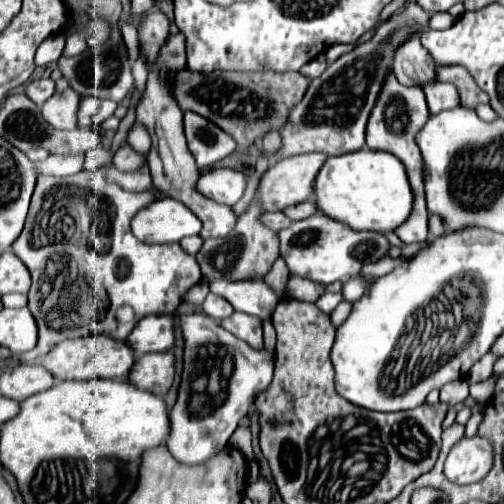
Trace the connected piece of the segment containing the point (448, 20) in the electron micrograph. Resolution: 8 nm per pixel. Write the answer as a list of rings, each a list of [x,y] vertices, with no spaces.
[[[440,12],[440,14],[432,14],[430,16],[428,28],[430,30],[444,30],[444,28],[450,28],[454,22],[456,22],[454,16],[450,16],[448,12]]]

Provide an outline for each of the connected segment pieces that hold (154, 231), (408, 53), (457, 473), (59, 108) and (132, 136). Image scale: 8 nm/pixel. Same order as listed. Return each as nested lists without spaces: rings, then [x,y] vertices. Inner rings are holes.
[[[160,198],[132,218],[132,232],[150,244],[180,242],[184,236],[198,234],[200,228],[198,216],[174,198]]]
[[[420,34],[410,36],[402,46],[396,48],[394,54],[394,74],[404,86],[424,86],[434,82],[434,60],[428,50],[420,44]]]
[[[462,438],[448,454],[444,476],[456,484],[472,484],[484,478],[492,466],[492,446],[480,438]]]
[[[68,88],[66,92],[54,94],[50,100],[46,100],[46,104],[42,106],[42,114],[50,122],[50,126],[56,126],[60,130],[72,130],[78,126],[76,114],[80,100],[82,96]]]
[[[136,124],[136,126],[130,130],[130,134],[128,134],[128,144],[130,144],[138,154],[146,156],[148,150],[150,150],[150,138],[148,138],[148,132],[146,132],[142,126]]]

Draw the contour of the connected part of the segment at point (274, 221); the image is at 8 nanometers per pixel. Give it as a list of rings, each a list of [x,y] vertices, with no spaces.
[[[268,212],[266,216],[264,216],[264,222],[268,222],[268,226],[272,226],[272,230],[282,230],[282,228],[288,228],[294,220],[290,220],[286,214],[282,214],[282,212]]]

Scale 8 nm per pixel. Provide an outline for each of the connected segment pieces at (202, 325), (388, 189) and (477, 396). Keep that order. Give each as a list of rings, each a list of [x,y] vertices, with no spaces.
[[[184,314],[180,316],[180,326],[186,340],[184,372],[178,402],[170,410],[172,434],[166,446],[178,462],[198,466],[228,444],[228,438],[248,414],[256,396],[268,388],[272,382],[274,354],[270,350],[250,348],[206,314]]]
[[[364,146],[356,152],[328,158],[326,166],[316,176],[316,204],[320,212],[338,218],[354,230],[394,232],[412,212],[414,190],[404,164],[394,154]]]
[[[490,376],[490,378],[488,378],[488,380],[484,380],[484,382],[472,384],[472,386],[470,386],[470,396],[474,398],[474,402],[476,402],[476,404],[484,406],[484,404],[486,404],[486,400],[488,400],[488,398],[492,398],[492,394],[494,394],[494,386],[496,386],[496,378],[494,378],[494,376]]]

